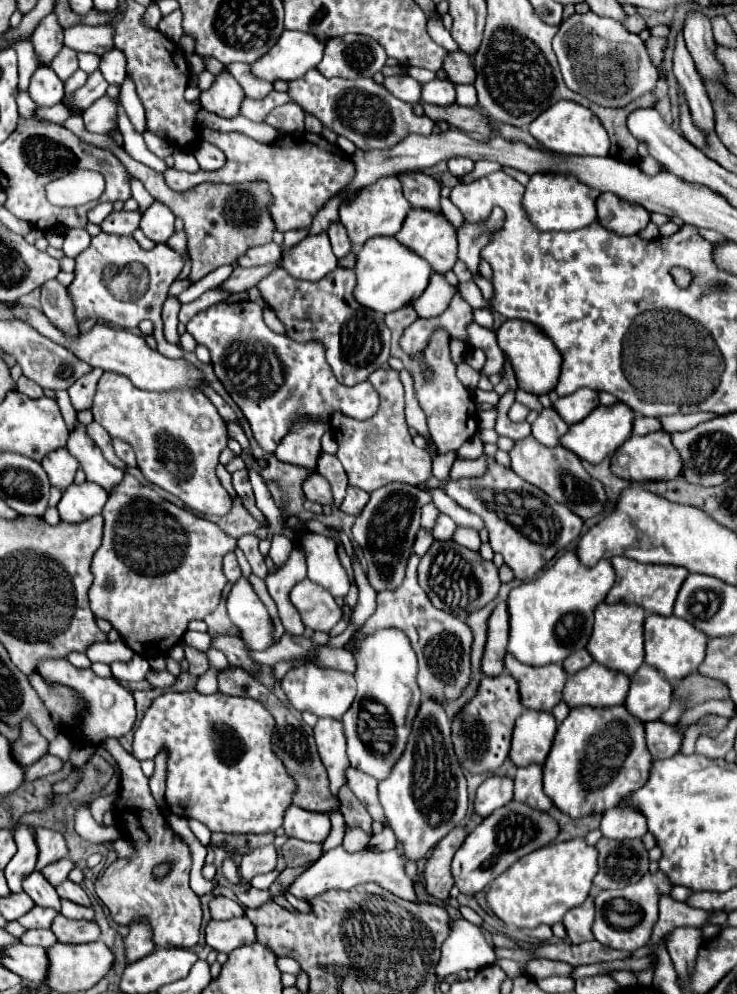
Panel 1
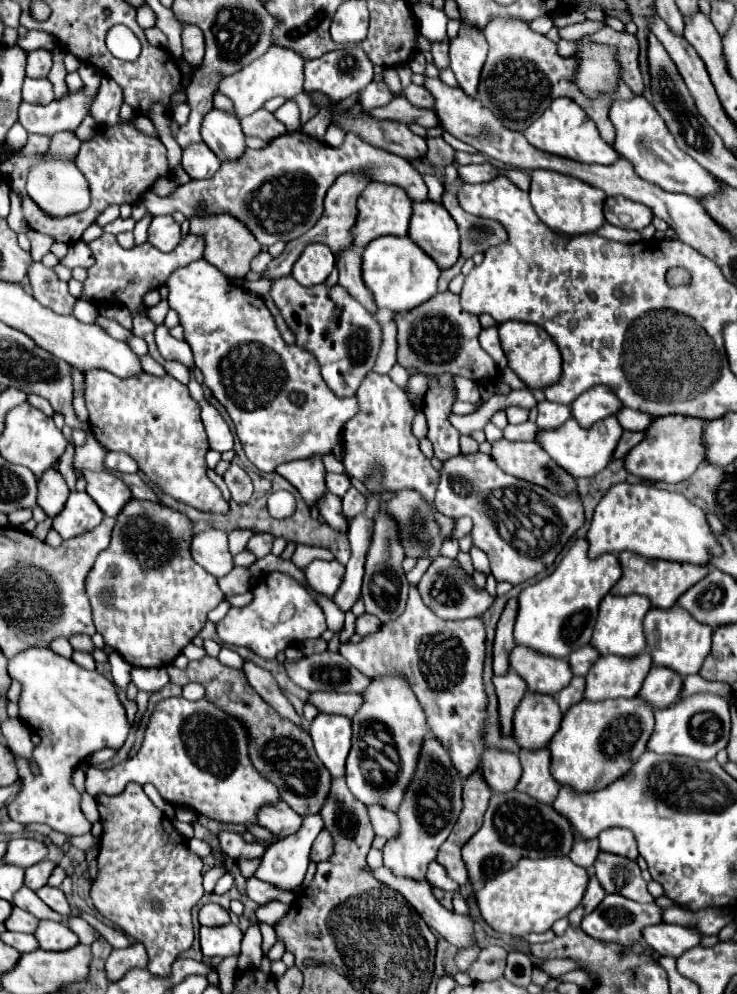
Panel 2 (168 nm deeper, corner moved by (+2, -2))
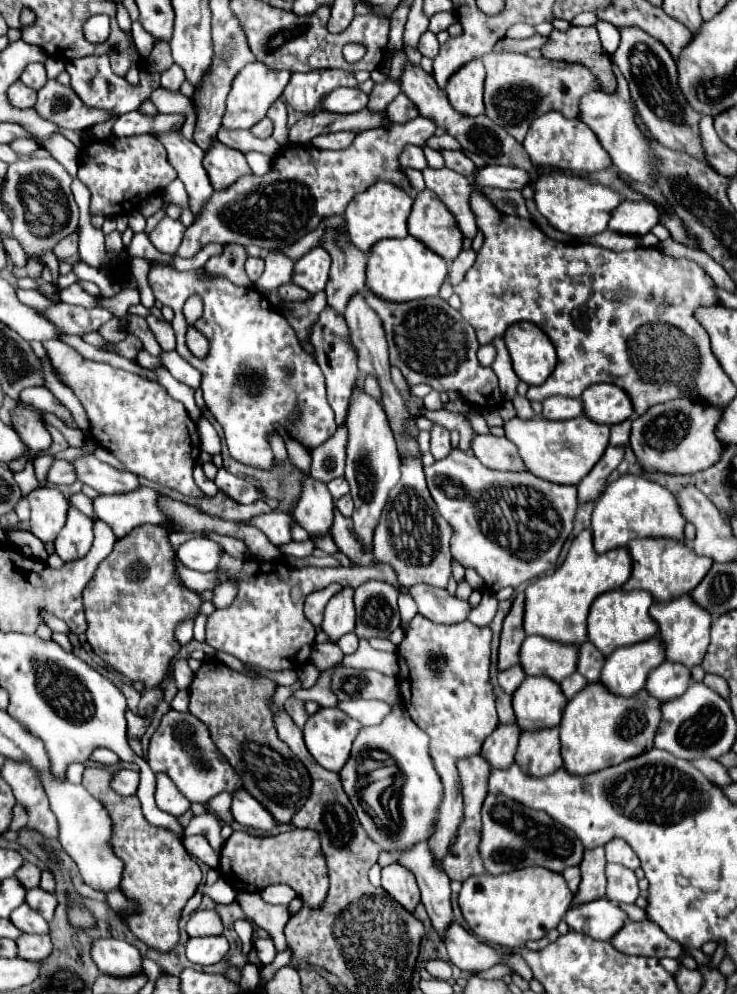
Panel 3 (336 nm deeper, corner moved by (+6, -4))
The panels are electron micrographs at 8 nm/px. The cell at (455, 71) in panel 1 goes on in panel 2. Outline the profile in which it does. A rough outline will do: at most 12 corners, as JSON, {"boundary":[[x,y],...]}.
{"boundary":[[432,43],[438,69],[448,67],[448,43]]}

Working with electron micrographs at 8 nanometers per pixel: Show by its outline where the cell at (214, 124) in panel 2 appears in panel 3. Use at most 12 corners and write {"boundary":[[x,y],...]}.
{"boundary":[[218,139],[206,151],[204,169],[214,189],[250,173],[240,151]]}

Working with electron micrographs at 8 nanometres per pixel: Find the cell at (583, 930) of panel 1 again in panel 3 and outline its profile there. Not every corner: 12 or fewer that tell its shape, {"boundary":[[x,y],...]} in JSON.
{"boundary":[[604,847],[584,851],[574,905],[602,899]]}

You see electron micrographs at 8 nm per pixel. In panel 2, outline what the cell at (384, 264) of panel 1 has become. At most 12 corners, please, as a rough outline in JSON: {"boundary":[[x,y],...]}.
{"boundary":[[378,237],[362,277],[378,309],[414,309],[442,269],[410,237]]}

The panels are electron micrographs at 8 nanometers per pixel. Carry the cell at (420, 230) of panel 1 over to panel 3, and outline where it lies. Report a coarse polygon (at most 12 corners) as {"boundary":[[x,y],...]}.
{"boundary":[[428,189],[418,193],[408,233],[452,263],[462,251],[456,219]]}

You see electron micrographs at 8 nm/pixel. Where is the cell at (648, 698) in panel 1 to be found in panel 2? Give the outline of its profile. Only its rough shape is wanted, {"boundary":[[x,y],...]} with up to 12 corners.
{"boundary":[[652,667],[640,697],[662,709],[680,699],[682,677]]}

